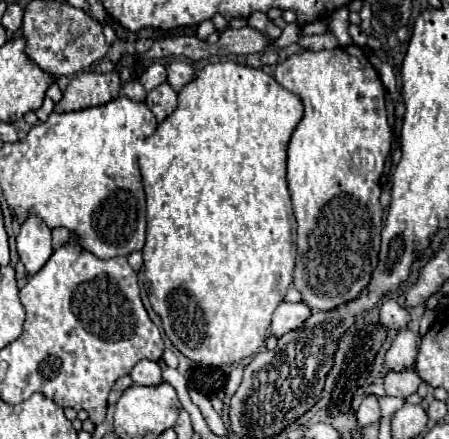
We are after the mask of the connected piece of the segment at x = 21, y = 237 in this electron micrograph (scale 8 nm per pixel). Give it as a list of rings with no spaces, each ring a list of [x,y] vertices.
[[[34,215],[24,221],[16,237],[16,251],[28,275],[34,275],[36,271],[40,271],[44,263],[50,259],[54,251],[50,243],[50,229],[40,217]]]

